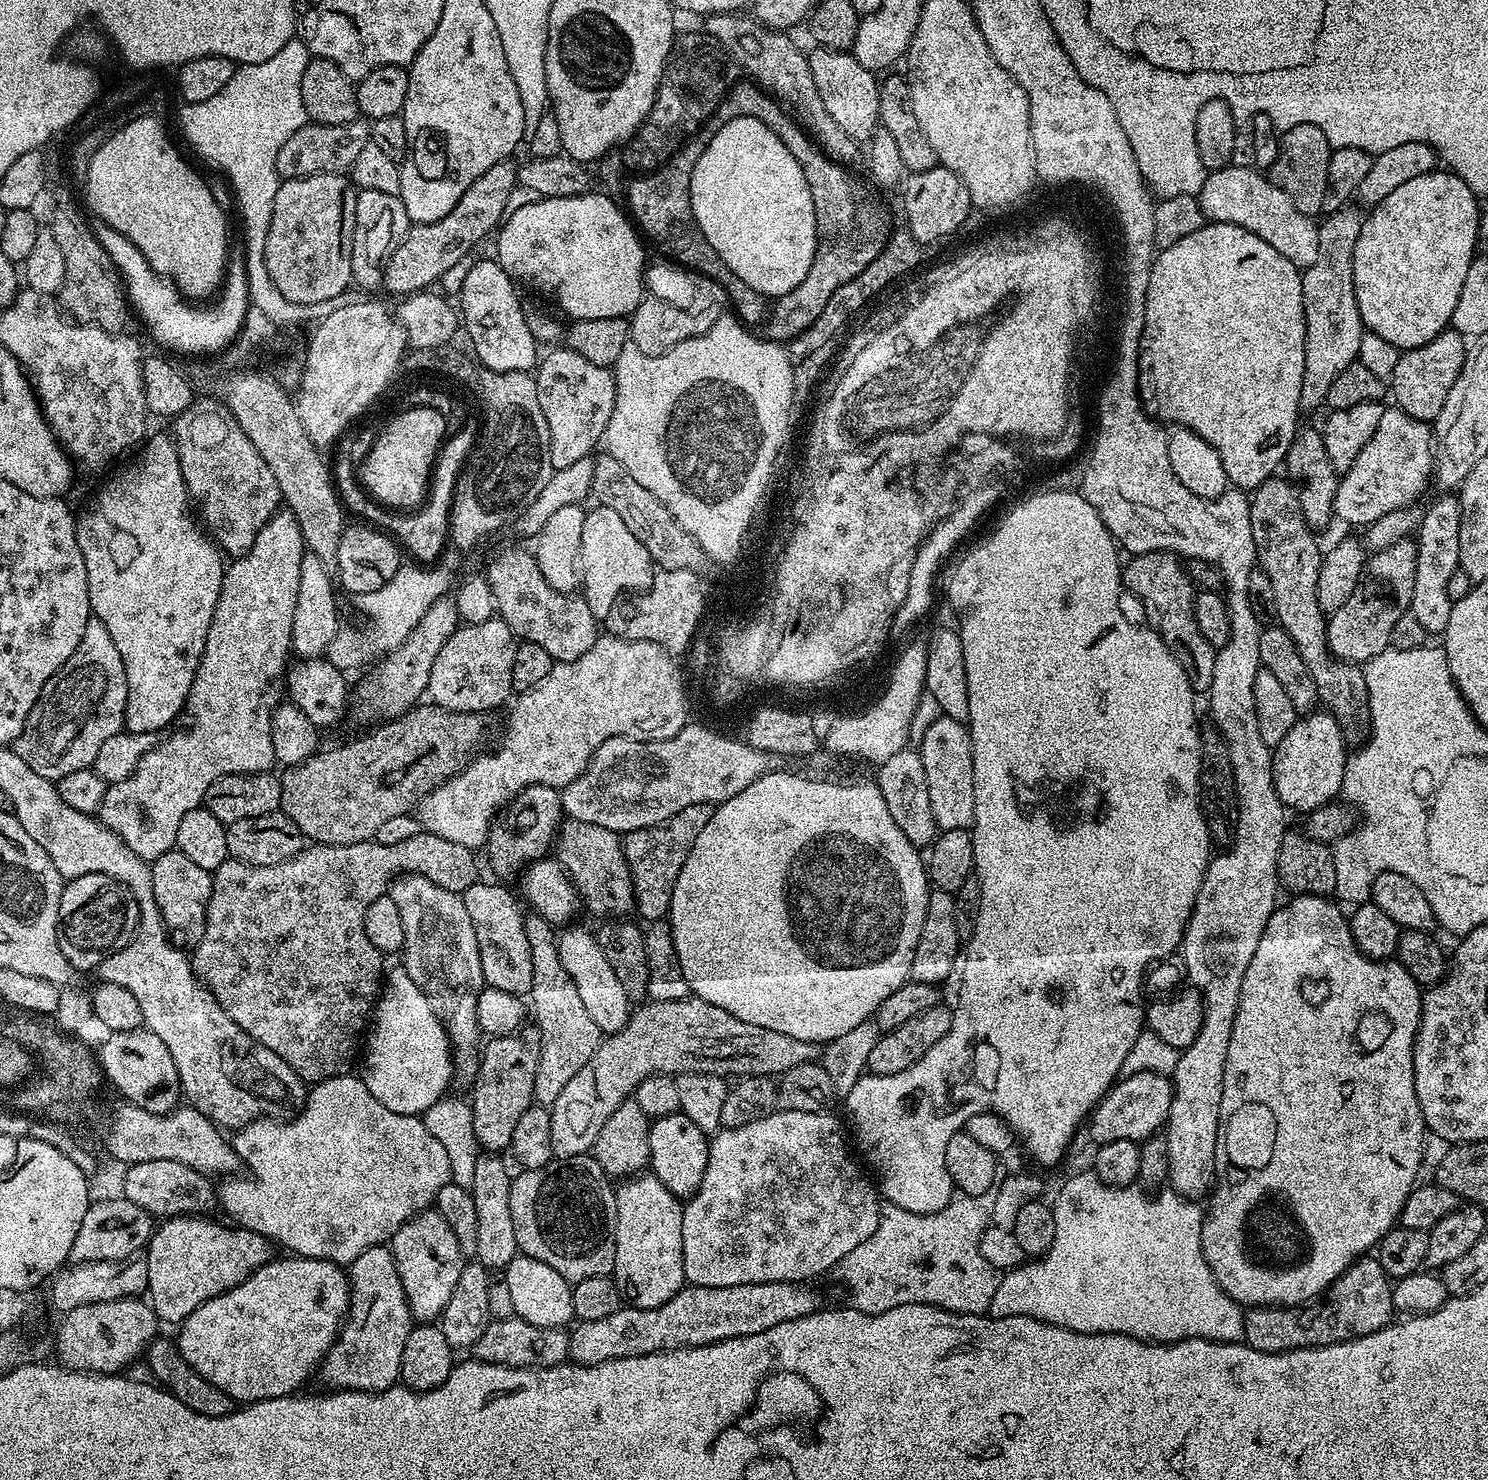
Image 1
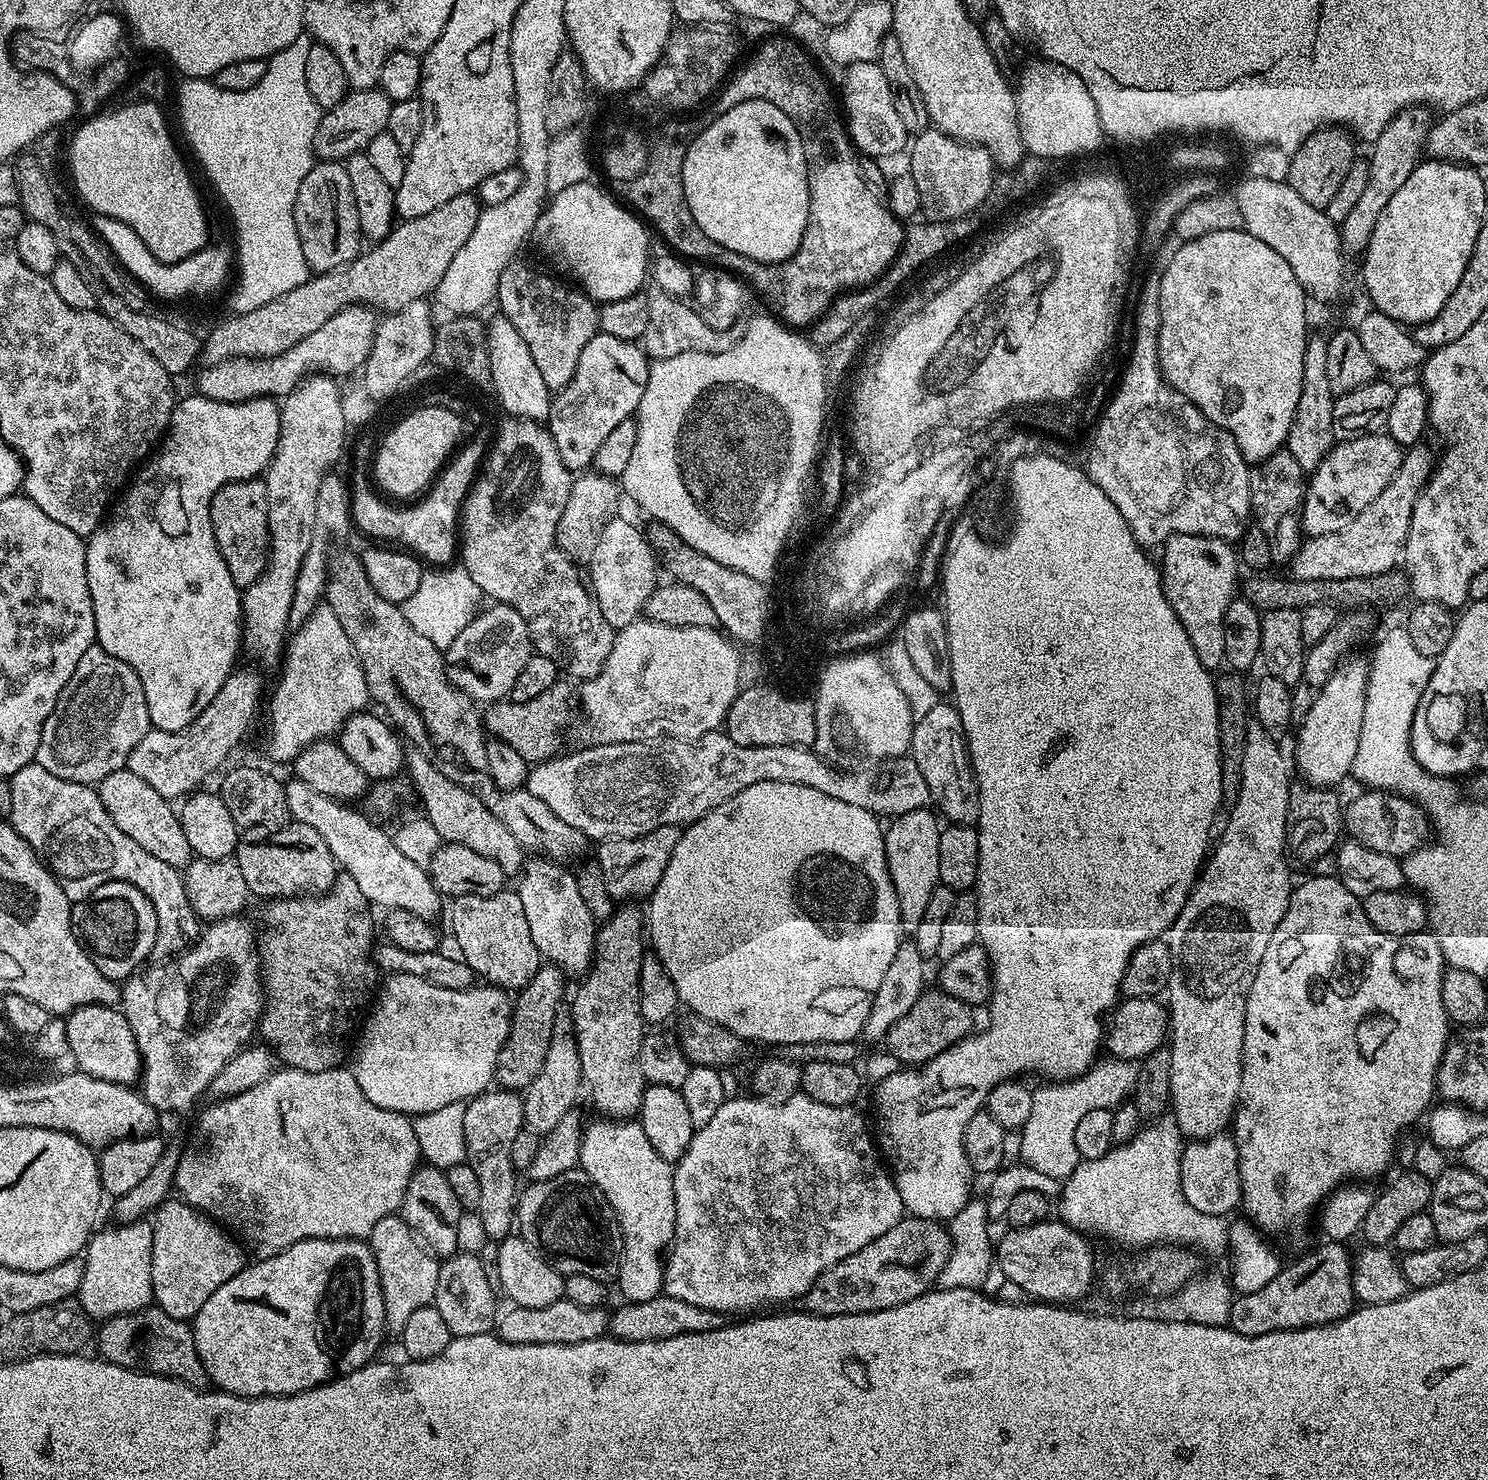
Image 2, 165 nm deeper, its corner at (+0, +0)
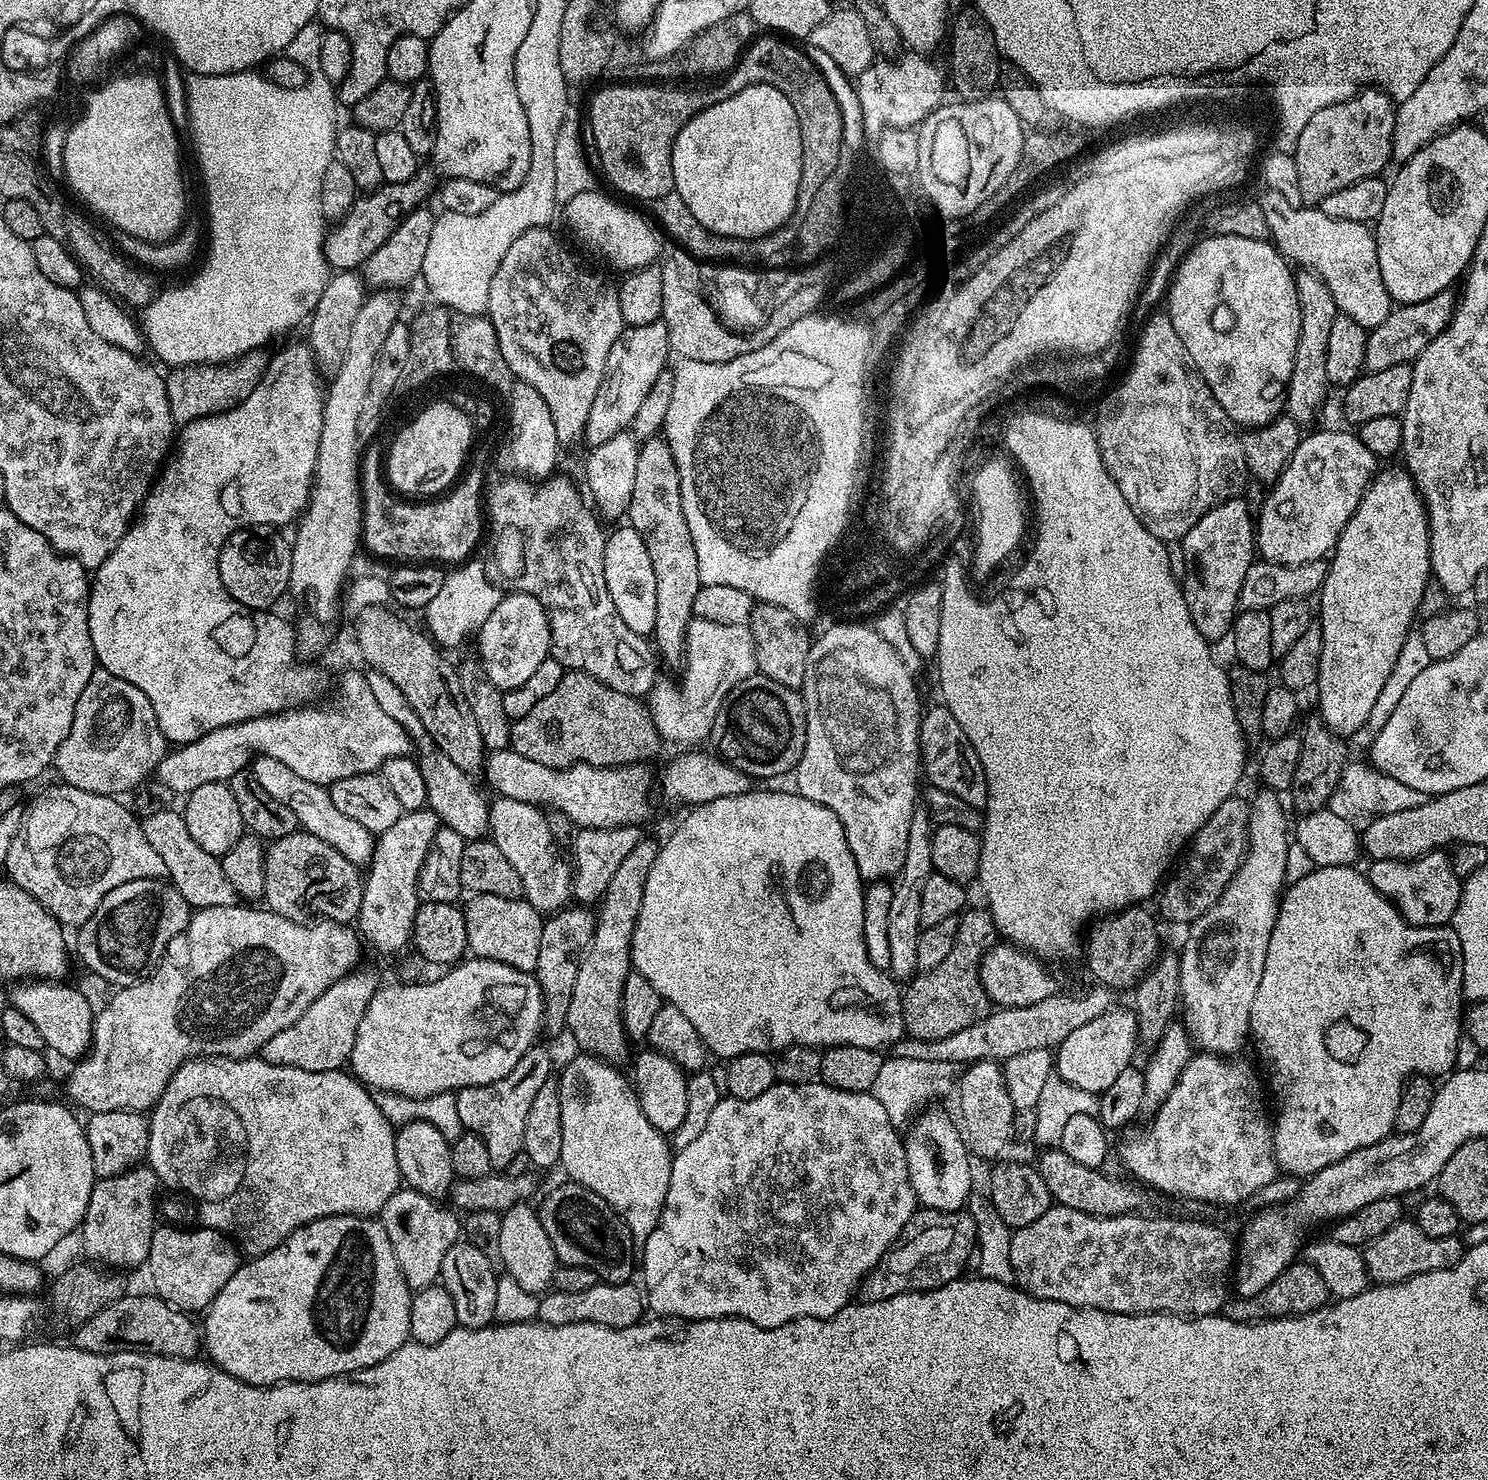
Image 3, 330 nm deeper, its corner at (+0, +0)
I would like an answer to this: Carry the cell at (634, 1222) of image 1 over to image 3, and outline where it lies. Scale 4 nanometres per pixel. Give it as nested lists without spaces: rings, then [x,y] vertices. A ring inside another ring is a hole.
[[[576,1054],[576,1057],[558,1072],[558,1087],[560,1090],[560,1101],[562,1102],[562,1154],[560,1155],[559,1167],[564,1168],[564,1172],[569,1181],[574,1184],[581,1184],[586,1190],[598,1194],[602,1199],[624,1219],[624,1224],[630,1230],[632,1243],[636,1246],[643,1246],[646,1238],[658,1226],[658,1218],[662,1214],[662,1206],[666,1202],[666,1190],[670,1190],[670,1170],[672,1169],[673,1149],[666,1139],[665,1133],[660,1132],[654,1126],[650,1126],[650,1118],[642,1114],[642,1106],[636,1097],[636,1090],[632,1087],[632,1081],[627,1075],[620,1073],[621,1069],[615,1064],[610,1064],[606,1060],[599,1060],[596,1056],[587,1054]]]

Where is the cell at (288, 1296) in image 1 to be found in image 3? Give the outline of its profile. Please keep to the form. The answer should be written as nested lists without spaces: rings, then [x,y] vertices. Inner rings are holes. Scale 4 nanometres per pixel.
[[[323,1216],[291,1232],[278,1246],[274,1246],[274,1250],[241,1263],[236,1269],[234,1278],[230,1278],[230,1282],[222,1286],[212,1305],[206,1309],[204,1324],[202,1320],[202,1348],[207,1359],[217,1368],[259,1388],[267,1388],[269,1384],[289,1382],[313,1384],[335,1376],[349,1376],[351,1372],[369,1368],[390,1358],[390,1354],[394,1354],[402,1345],[409,1343],[412,1293],[413,1289],[409,1288],[404,1280],[402,1270],[398,1266],[398,1258],[394,1258],[394,1250],[390,1246],[390,1238],[386,1238],[386,1230],[380,1225],[379,1219],[370,1216]]]

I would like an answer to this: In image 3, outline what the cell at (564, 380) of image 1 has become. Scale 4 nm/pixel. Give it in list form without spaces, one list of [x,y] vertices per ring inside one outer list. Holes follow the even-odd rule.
[[[655,320],[646,326],[625,327],[608,355],[604,385],[594,398],[594,406],[590,406],[590,418],[586,418],[583,443],[588,443],[588,446],[601,444],[606,442],[606,438],[614,438],[614,434],[625,431],[631,425],[638,406],[645,401],[658,374],[666,369],[668,356],[670,357],[670,349],[663,320]]]

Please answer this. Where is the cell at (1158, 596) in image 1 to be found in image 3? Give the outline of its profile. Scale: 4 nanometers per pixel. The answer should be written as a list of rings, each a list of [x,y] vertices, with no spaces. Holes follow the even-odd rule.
[[[1229,498],[1216,505],[1186,533],[1182,541],[1184,547],[1184,576],[1182,572],[1182,587],[1186,606],[1190,610],[1190,618],[1194,618],[1194,626],[1198,626],[1198,634],[1209,642],[1215,642],[1229,635],[1232,623],[1235,622],[1240,608],[1240,591],[1242,582],[1246,579],[1246,570],[1254,562],[1257,555],[1256,538],[1254,535],[1254,514],[1249,510],[1248,503],[1243,498]]]

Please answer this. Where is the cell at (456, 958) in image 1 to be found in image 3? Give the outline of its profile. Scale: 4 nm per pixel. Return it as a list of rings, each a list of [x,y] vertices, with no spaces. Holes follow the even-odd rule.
[[[265,756],[255,757],[251,761],[250,771],[273,798],[278,798],[278,802],[282,802],[282,806],[287,806],[293,812],[297,825],[303,831],[314,834],[314,838],[322,838],[322,842],[334,846],[334,850],[338,850],[351,864],[357,866],[371,864],[372,851],[376,845],[373,834],[359,822],[354,822],[353,819],[337,810],[334,802],[330,802],[330,794],[325,785],[306,782],[306,778],[294,774],[294,770],[290,770],[290,766]]]

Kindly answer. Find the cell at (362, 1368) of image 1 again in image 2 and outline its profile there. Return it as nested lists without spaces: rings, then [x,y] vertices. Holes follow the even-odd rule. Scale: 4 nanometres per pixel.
[[[400,1214],[378,1218],[366,1242],[372,1248],[374,1262],[378,1262],[387,1331],[398,1334],[406,1326],[406,1321],[413,1316],[414,1310],[422,1310],[422,1306],[435,1301],[441,1261],[425,1247],[420,1237],[413,1232],[411,1226]]]

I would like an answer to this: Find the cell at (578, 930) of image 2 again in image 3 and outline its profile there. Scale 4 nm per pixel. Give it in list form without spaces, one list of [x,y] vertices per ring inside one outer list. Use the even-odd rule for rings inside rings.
[[[500,796],[491,801],[488,810],[490,838],[502,850],[504,857],[514,866],[518,878],[522,878],[523,899],[541,914],[559,912],[572,900],[572,871],[569,861],[560,853],[556,842],[546,826],[544,812],[535,804],[518,802],[514,798]]]

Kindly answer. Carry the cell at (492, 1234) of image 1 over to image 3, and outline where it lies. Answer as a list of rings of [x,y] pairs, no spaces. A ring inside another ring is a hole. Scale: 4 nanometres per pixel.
[[[541,1046],[528,1049],[522,1058],[518,1058],[518,1066],[506,1074],[506,1078],[498,1078],[498,1082],[490,1082],[486,1086],[470,1086],[461,1088],[455,1093],[458,1102],[458,1118],[462,1118],[465,1129],[482,1138],[486,1142],[486,1151],[490,1154],[493,1169],[503,1170],[510,1166],[514,1154],[524,1147],[524,1131],[526,1130],[526,1110],[530,1110],[530,1102],[538,1090],[553,1075],[552,1056]]]

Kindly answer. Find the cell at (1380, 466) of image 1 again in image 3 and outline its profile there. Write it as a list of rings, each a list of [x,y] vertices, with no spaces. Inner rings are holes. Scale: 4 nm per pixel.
[[[1355,431],[1352,432],[1316,432],[1313,436],[1305,435],[1301,439],[1298,450],[1294,450],[1294,454],[1288,459],[1288,464],[1282,470],[1280,477],[1276,483],[1267,489],[1264,497],[1264,505],[1260,507],[1260,511],[1254,520],[1254,535],[1256,538],[1256,551],[1259,559],[1269,560],[1272,564],[1301,564],[1302,562],[1314,562],[1315,560],[1324,560],[1335,549],[1340,532],[1346,526],[1346,522],[1350,522],[1350,518],[1354,514],[1354,510],[1358,510],[1358,502],[1364,497],[1364,492],[1368,485],[1372,483],[1372,477],[1378,471],[1378,458],[1370,450],[1366,450],[1366,446],[1362,446],[1359,435]]]

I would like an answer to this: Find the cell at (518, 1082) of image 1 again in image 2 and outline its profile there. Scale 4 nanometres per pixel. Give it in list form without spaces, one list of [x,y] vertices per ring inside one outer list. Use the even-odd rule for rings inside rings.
[[[544,962],[541,963],[538,974],[530,978],[528,985],[519,989],[512,1005],[512,1025],[496,1067],[495,1083],[499,1087],[523,1090],[532,1085],[534,1078],[538,1078],[542,1062],[546,1062],[546,1050],[550,1050],[550,1038],[554,1034],[556,1018],[561,1011],[560,1003],[564,1000],[564,980],[566,973],[561,968]]]

